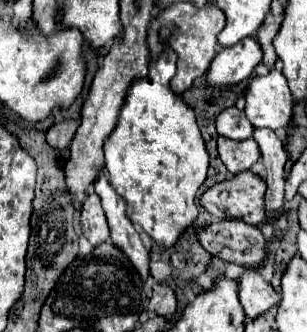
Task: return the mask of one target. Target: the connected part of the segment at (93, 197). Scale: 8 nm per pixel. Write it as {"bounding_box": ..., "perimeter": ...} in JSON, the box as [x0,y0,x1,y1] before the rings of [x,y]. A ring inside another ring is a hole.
{"bounding_box":[79,192,109,244],"perimeter":[[[93,192],[85,198],[83,206],[81,206],[81,214],[79,214],[79,226],[81,226],[81,234],[93,244],[101,244],[105,240],[109,240],[109,226],[107,226],[107,218],[105,212],[101,208],[101,198]]]}

